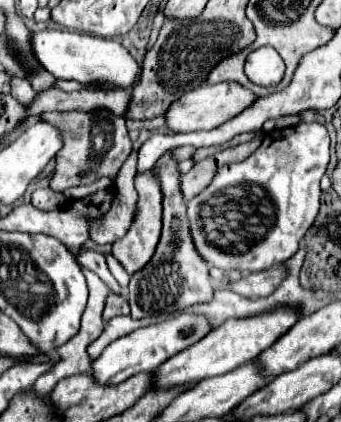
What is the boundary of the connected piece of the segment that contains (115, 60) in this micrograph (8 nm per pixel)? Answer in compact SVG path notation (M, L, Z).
M43 30L33 32L33 52L35 58L59 80L77 80L77 82L109 82L117 88L131 88L137 78L141 66L127 52L127 48L111 38L99 38L83 32L69 30Z

